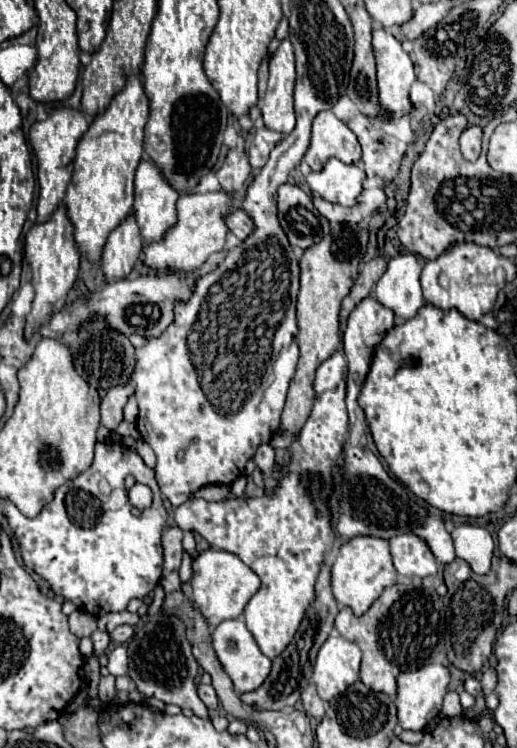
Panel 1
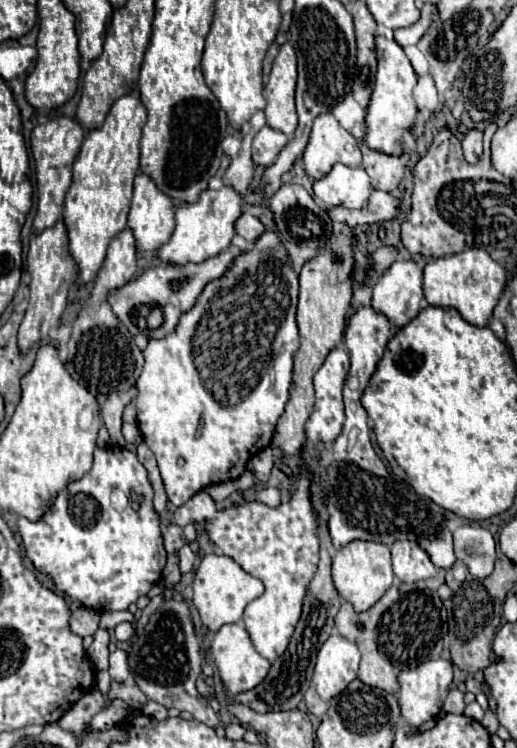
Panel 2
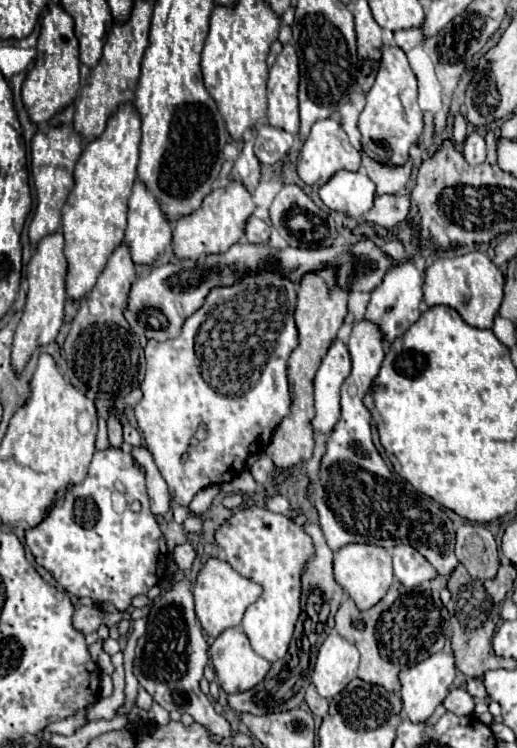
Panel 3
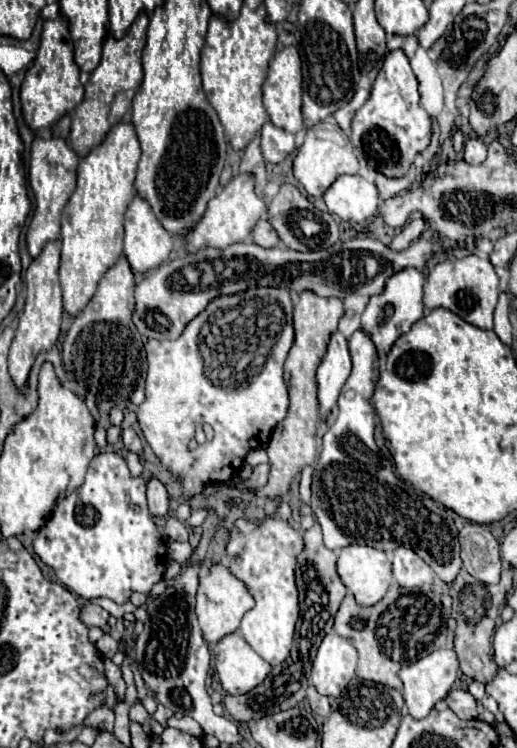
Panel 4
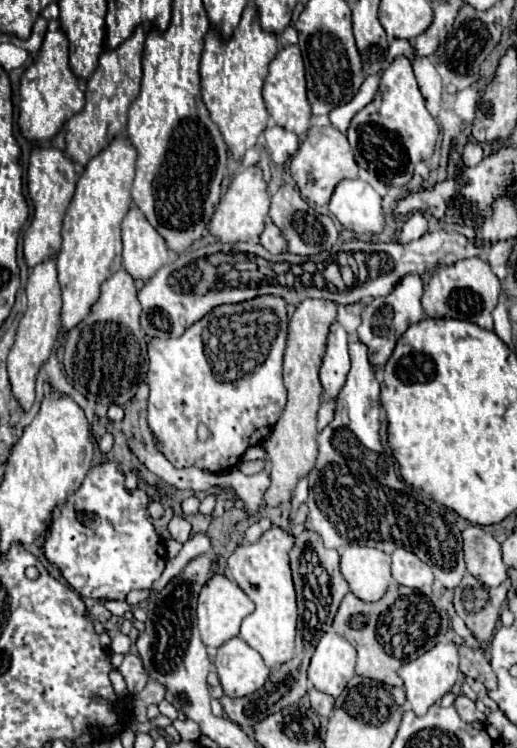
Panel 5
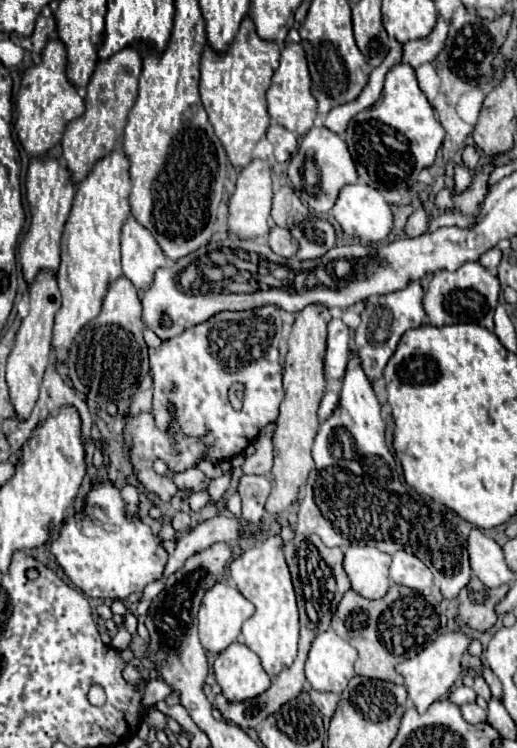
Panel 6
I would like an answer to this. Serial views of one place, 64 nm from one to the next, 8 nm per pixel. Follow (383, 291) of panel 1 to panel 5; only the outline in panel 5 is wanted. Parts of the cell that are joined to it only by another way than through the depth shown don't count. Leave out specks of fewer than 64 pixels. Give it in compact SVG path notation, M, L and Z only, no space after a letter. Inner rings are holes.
M408 274L396 282L394 290L388 296L374 298L374 302L370 302L364 308L362 324L358 328L358 340L368 346L374 366L386 364L386 360L390 358L396 346L396 340L408 330L410 324L416 324L422 320L424 308L420 304L420 298L422 298L422 278L418 274Z

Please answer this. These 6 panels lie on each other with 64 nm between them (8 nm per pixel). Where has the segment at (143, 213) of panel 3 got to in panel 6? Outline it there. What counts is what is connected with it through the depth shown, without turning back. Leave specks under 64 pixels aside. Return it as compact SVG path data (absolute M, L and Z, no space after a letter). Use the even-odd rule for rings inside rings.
M134 216L122 226L122 272L136 288L148 288L154 272L168 266L168 258L148 228Z

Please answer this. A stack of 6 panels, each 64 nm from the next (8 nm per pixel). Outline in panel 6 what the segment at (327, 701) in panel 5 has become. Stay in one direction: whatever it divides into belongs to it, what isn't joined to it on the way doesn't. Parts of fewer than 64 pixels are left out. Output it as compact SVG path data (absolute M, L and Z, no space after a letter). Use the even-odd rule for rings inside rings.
M310 690L310 700L312 704L324 714L324 716L332 716L334 710L336 710L336 704L340 700L338 694L324 694L324 692L316 692L316 690Z

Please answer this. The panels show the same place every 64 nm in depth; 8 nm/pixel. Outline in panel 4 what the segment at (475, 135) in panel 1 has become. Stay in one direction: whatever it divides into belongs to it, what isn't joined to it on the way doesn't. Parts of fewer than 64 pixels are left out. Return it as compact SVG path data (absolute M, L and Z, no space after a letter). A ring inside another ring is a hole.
M480 136L466 140L464 144L464 160L468 164L482 164L486 160L486 144Z

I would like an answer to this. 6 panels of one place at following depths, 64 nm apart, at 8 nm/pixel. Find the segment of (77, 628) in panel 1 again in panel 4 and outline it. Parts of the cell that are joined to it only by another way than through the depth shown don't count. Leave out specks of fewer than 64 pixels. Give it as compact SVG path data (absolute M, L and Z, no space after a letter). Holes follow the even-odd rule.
M86 604L86 606L82 606L82 610L80 610L80 620L82 620L88 628L92 628L92 626L104 628L108 616L110 616L110 614L108 614L106 610L102 610L100 606L96 606L96 604Z

